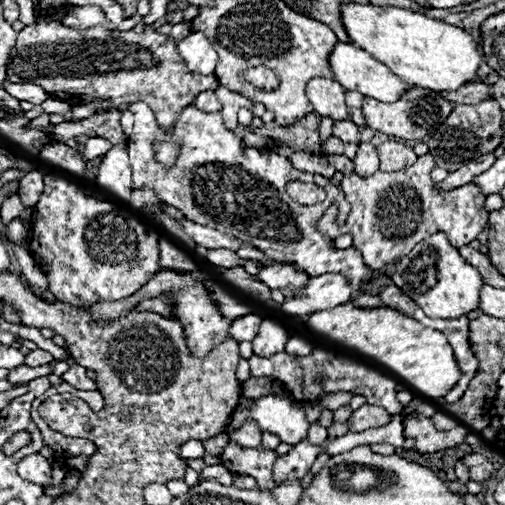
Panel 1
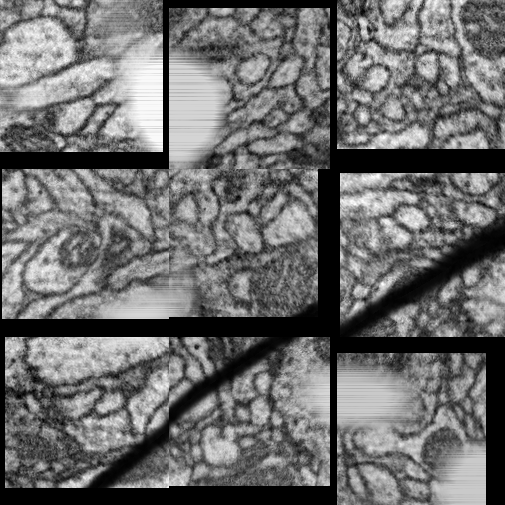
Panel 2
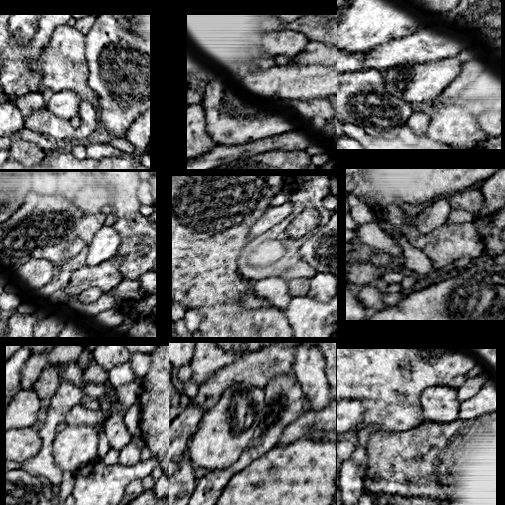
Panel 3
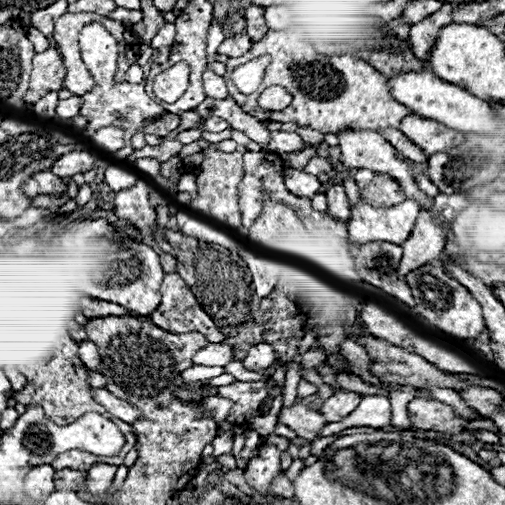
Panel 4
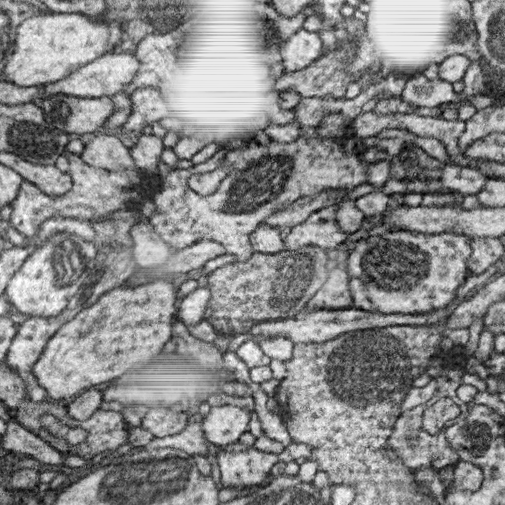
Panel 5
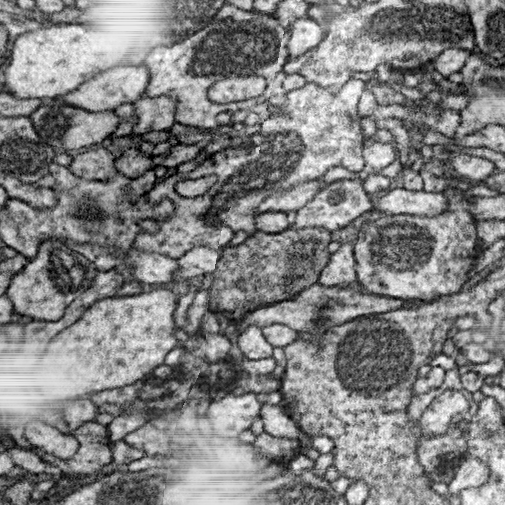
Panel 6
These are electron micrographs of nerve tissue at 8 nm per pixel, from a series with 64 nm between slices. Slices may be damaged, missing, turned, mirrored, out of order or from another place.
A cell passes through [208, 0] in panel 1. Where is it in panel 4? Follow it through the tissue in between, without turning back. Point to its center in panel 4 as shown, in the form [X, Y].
[237, 47]

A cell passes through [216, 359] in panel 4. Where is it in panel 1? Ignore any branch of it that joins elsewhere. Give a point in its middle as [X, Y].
[245, 330]

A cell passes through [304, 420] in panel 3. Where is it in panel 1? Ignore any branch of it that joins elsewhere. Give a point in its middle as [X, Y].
[287, 277]

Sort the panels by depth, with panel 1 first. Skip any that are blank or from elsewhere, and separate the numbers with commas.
1, 6, 5, 3, 2, 4

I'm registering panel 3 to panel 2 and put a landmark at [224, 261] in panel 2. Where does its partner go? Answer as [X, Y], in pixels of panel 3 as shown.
[407, 433]

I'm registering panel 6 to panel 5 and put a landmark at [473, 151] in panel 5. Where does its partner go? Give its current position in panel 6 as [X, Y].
[473, 140]

